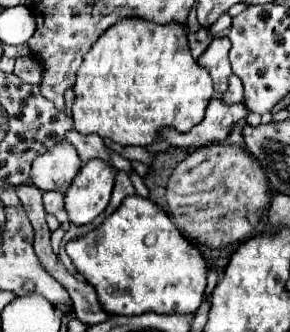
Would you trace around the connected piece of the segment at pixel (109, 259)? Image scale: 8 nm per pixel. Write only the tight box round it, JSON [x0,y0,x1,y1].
[66,194,208,316]

